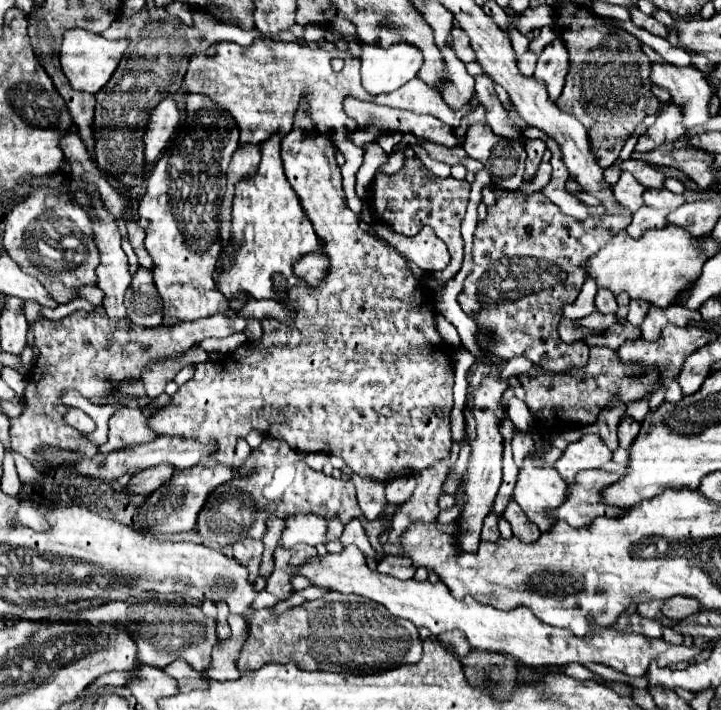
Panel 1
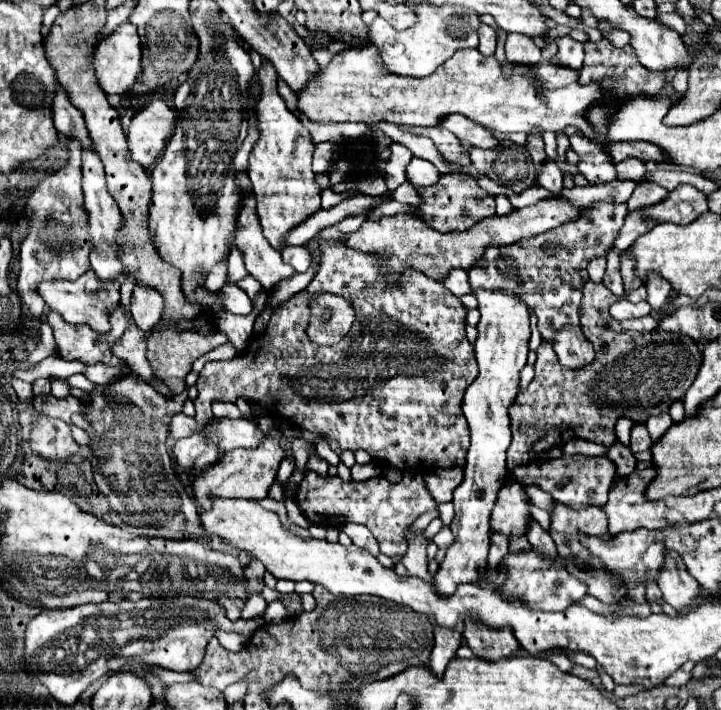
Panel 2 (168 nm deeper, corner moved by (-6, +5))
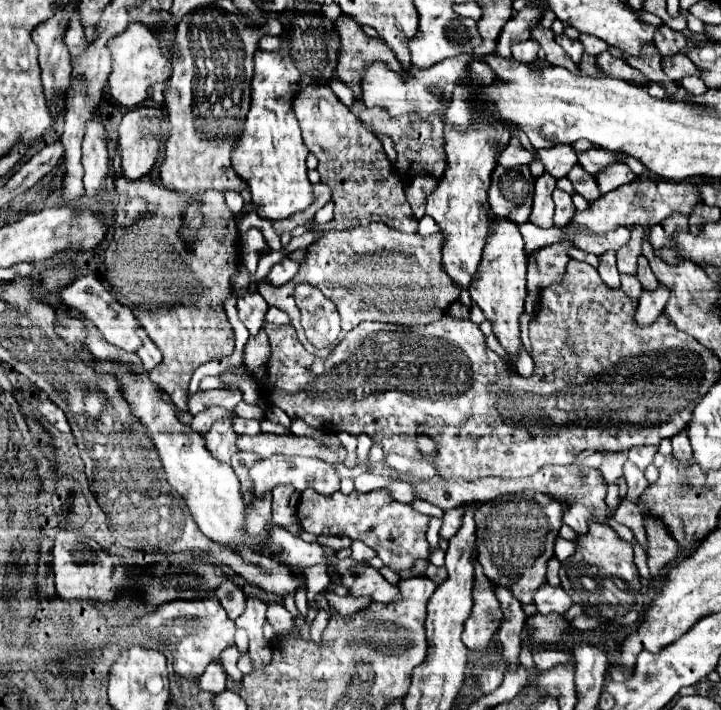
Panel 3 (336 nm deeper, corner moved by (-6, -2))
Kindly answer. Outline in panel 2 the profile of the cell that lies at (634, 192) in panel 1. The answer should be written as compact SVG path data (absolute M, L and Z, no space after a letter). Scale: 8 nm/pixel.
M645 182L645 184L639 184L637 190L633 192L631 200L627 202L629 210L639 210L639 208L647 208L647 206L655 206L659 202L663 202L663 198L667 198L667 190L657 186L657 184L651 184L651 182Z

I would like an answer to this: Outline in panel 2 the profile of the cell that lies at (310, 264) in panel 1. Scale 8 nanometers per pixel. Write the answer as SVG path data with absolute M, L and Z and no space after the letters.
M289 246L289 248L283 248L281 256L297 272L305 272L311 266L311 254L309 254L309 250L305 246Z

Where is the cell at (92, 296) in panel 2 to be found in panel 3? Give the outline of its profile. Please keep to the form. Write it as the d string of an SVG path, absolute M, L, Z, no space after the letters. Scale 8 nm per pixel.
M93 275L79 277L79 279L75 279L75 283L67 285L61 291L59 299L61 299L61 305L81 313L87 321L91 321L111 345L125 349L125 351L137 351L141 339L135 335L135 327L139 327L139 321L129 307L125 307L123 303L119 303L115 299L113 289L109 289L109 285L105 281L101 281L99 277L93 277Z

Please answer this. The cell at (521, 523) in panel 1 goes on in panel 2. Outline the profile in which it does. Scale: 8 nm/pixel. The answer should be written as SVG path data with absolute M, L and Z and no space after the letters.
M531 520L531 524L529 524L527 540L529 540L529 544L531 544L537 552L543 552L543 556L557 556L555 542L551 540L549 532L545 532L535 520Z

